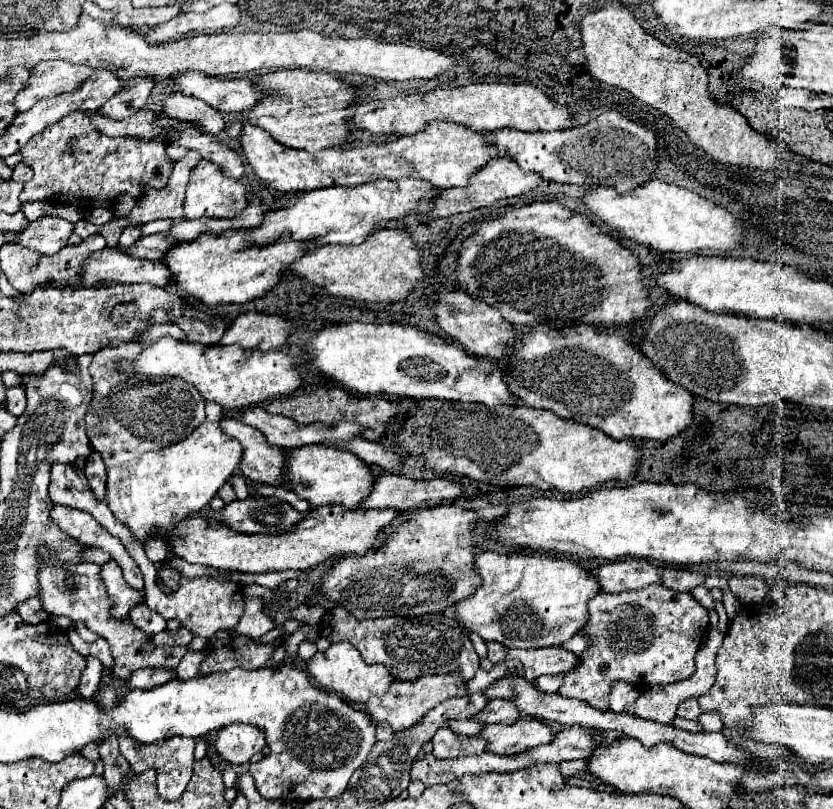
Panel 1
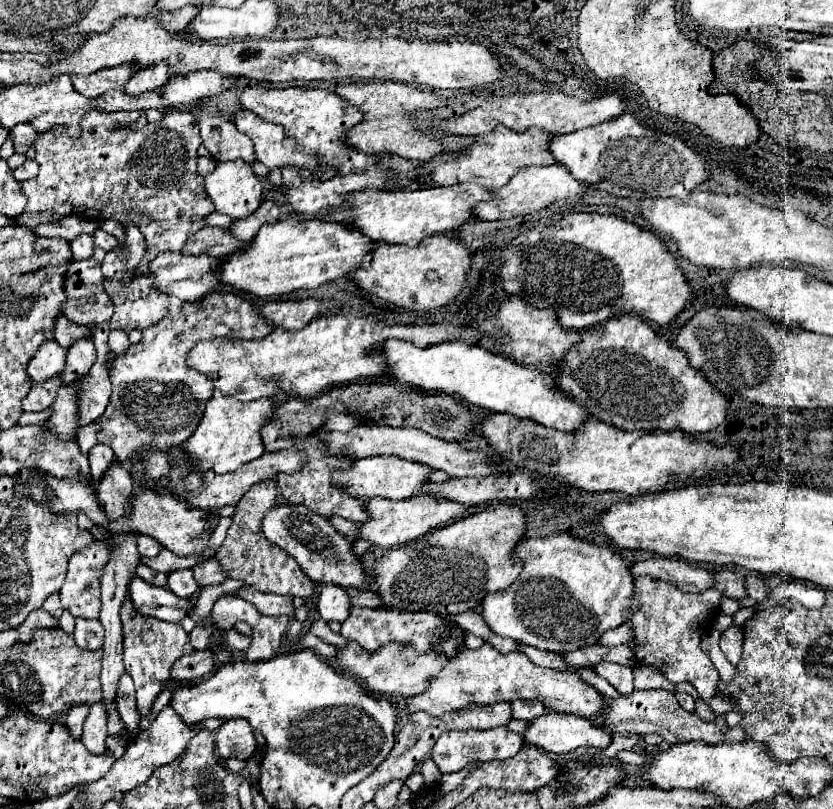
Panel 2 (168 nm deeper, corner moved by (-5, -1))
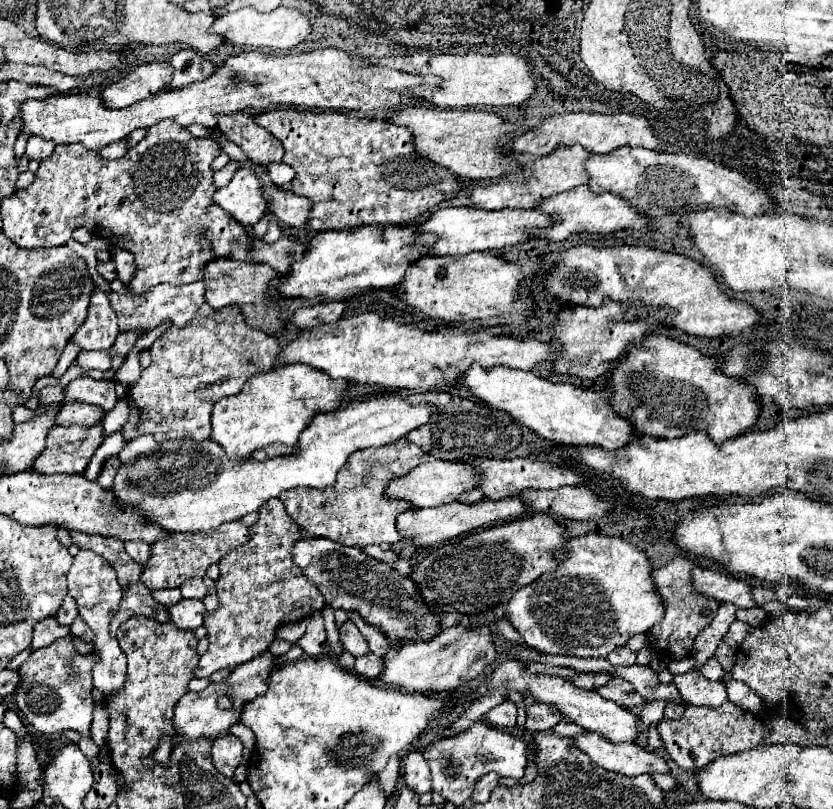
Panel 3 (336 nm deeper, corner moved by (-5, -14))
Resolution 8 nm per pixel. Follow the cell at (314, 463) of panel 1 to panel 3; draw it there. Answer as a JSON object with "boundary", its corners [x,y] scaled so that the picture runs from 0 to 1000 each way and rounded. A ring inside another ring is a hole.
{"boundary":[[[519,566],[519,569],[495,578],[487,588],[471,591],[466,596],[461,611],[473,618],[485,618],[499,630],[499,628],[519,628],[519,625],[531,625],[531,623],[545,621],[545,618],[550,618],[550,613],[557,606],[567,606],[569,601],[571,601],[569,583],[567,583],[567,578],[562,578],[562,574]]]}

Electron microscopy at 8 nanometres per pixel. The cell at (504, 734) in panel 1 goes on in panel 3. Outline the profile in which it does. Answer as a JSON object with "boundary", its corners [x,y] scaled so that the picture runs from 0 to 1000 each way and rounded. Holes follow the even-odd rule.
{"boundary":[[[701,905],[687,910],[687,925],[708,934],[711,942],[727,952],[744,954],[749,959],[766,959],[780,954],[802,954],[800,939],[790,930],[778,930],[761,917],[735,920],[715,905]]]}

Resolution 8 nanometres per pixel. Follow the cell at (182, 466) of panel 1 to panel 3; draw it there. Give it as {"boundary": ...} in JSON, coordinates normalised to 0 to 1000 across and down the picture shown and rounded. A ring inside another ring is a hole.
{"boundary":[[[343,450],[341,455],[329,452],[329,457],[319,462],[307,462],[295,470],[293,480],[283,489],[267,492],[255,504],[255,536],[252,544],[264,549],[271,564],[281,571],[291,571],[303,566],[305,556],[319,554],[322,549],[339,546],[346,551],[358,549],[360,534],[372,524],[377,509],[382,507],[399,507],[406,502],[408,494],[415,492],[418,475],[408,475],[406,470],[399,470],[396,465],[389,465],[389,460],[379,460],[379,455],[365,455],[365,450]]]}

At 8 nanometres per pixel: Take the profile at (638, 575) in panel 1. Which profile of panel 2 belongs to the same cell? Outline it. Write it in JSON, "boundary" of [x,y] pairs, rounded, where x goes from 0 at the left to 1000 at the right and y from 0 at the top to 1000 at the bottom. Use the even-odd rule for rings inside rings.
{"boundary":[[[783,689],[759,698],[759,711],[783,711],[788,716],[797,716],[816,726],[819,731],[843,733],[860,723],[857,706],[850,706],[838,698],[828,698],[821,691],[800,691],[800,689]]]}

